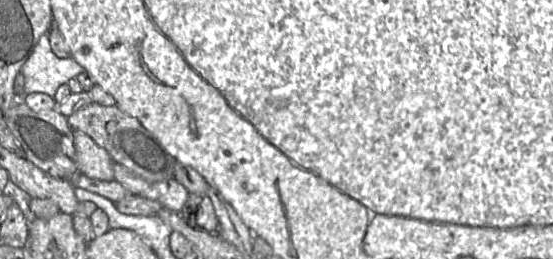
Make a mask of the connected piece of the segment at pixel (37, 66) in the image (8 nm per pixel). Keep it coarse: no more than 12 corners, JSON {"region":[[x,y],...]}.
{"region":[[41,36],[20,70],[25,95],[54,97],[84,71],[73,57],[53,53]]}

